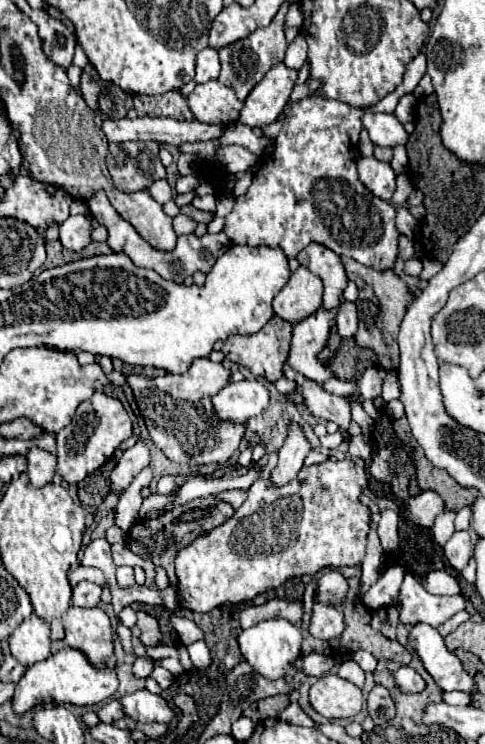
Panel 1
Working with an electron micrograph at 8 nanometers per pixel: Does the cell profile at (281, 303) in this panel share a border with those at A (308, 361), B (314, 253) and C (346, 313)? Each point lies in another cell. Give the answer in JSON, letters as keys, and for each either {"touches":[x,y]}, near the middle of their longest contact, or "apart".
{"A":{"touches":[306,317]},"B":{"touches":[319,279]},"C":"apart"}

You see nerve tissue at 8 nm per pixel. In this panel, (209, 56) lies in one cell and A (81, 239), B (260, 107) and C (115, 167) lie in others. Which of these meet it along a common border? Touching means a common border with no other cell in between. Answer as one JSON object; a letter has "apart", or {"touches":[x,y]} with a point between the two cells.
{"A":"apart","B":"apart","C":"apart"}

